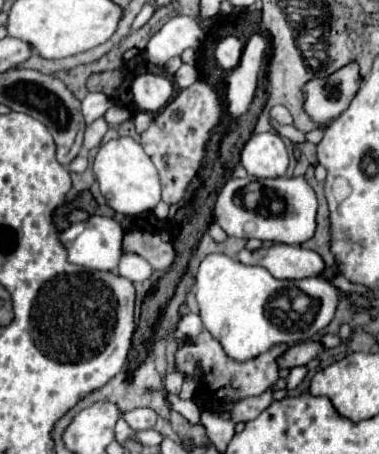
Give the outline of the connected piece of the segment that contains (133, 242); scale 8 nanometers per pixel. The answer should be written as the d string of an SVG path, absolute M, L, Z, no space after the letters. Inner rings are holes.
M139 229L123 235L123 251L141 255L159 271L167 271L175 259L175 249L169 241L163 241L157 233L145 233Z

